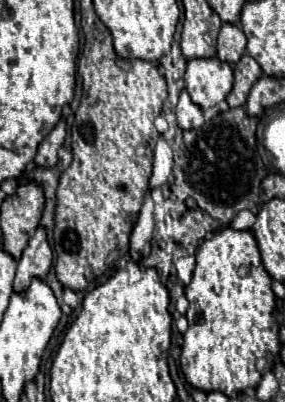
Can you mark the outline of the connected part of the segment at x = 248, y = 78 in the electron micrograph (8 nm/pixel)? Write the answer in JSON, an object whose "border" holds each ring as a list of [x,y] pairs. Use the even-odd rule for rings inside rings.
{"border":[[[247,54],[233,66],[233,72],[235,72],[235,84],[233,84],[231,94],[227,96],[229,108],[243,106],[249,96],[249,90],[253,88],[253,82],[257,82],[257,78],[263,76],[261,66]]]}

